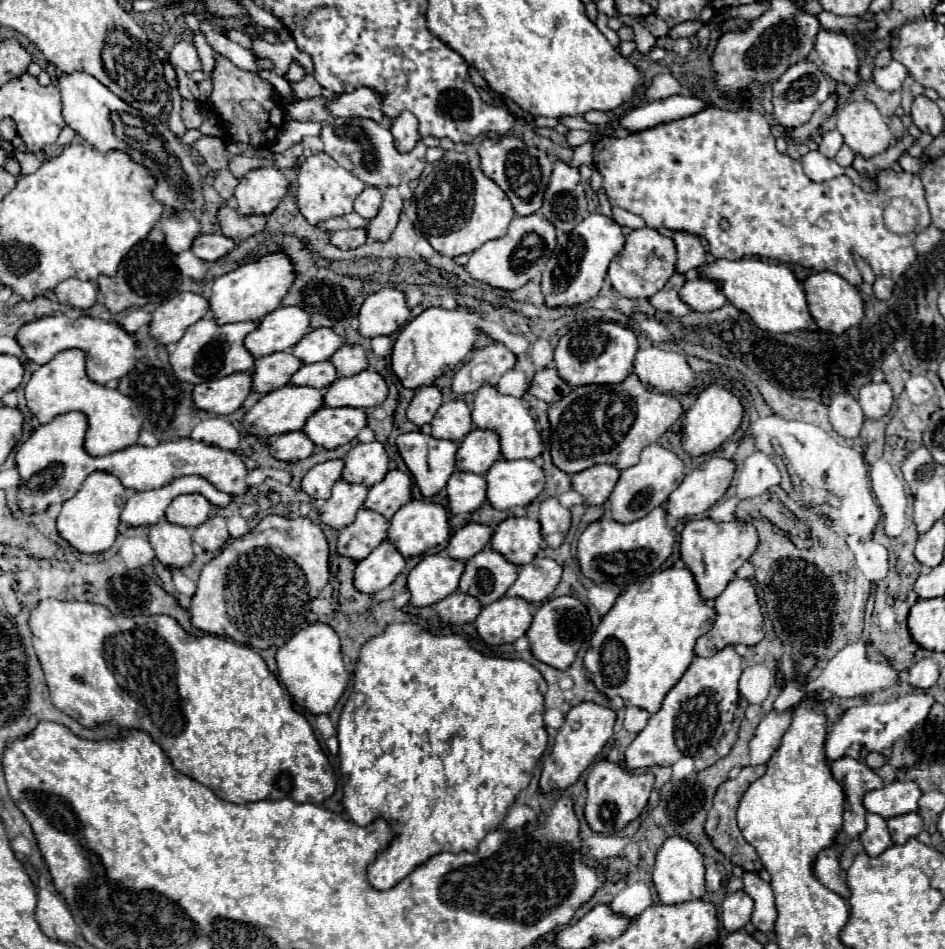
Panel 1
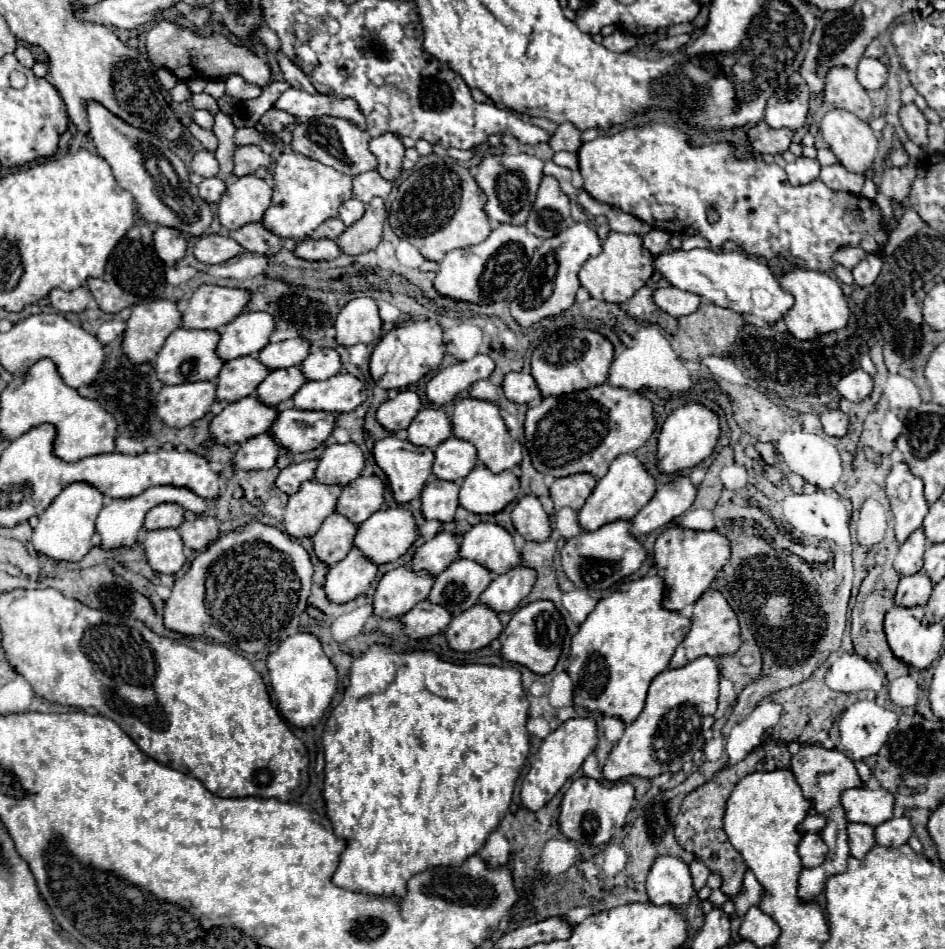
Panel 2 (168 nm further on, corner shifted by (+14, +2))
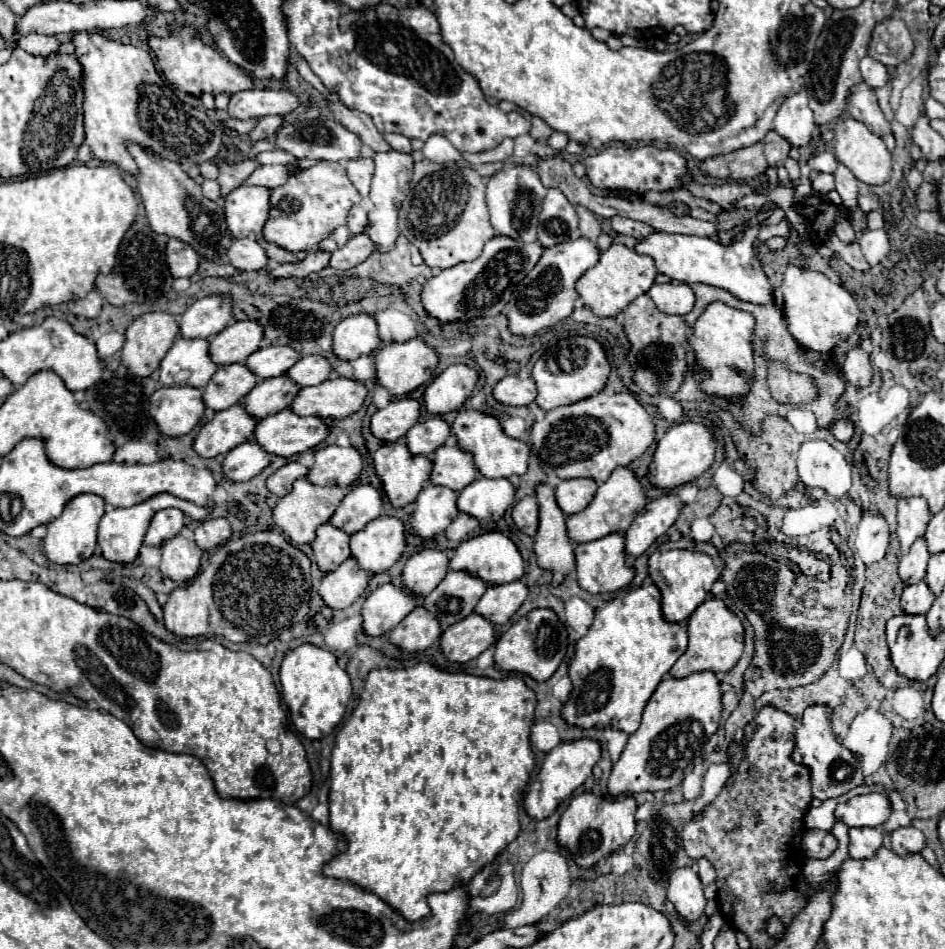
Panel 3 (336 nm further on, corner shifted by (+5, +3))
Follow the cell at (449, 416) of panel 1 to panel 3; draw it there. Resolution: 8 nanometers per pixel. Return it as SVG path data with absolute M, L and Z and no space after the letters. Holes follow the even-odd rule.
M431 417L423 423L415 423L405 435L405 439L413 455L431 457L437 451L437 447L445 443L447 435L449 435L449 425L441 417Z

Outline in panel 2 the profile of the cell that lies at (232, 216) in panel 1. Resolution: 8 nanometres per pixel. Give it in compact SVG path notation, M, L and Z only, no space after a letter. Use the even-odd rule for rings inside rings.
M252 222L252 224L244 224L236 230L228 230L228 236L234 238L248 252L270 254L270 252L278 252L282 248L280 238L274 232L270 232L262 222Z

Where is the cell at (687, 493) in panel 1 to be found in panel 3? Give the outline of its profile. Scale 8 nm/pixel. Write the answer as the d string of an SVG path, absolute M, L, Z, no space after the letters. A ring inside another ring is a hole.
M671 493L649 501L643 511L637 513L631 527L625 531L625 553L631 557L643 555L649 545L675 523L679 509L681 503Z

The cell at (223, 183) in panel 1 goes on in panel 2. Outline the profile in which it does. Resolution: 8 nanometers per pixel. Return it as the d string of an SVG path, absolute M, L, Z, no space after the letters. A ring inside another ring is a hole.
M206 178L198 190L200 190L200 198L206 200L206 202L218 202L220 196L224 194L224 188L226 184L220 180L220 178Z

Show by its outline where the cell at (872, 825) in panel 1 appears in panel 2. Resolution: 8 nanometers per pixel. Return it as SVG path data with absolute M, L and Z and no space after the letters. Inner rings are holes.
M848 824L848 844L850 854L858 860L866 856L866 852L876 844L874 840L874 826L868 824Z

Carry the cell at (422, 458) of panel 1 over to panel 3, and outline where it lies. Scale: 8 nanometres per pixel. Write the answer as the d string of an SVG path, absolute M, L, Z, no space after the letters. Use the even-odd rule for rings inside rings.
M405 441L385 443L373 453L373 467L383 483L383 491L393 507L413 503L429 479L431 461L411 455Z

